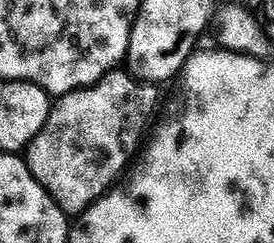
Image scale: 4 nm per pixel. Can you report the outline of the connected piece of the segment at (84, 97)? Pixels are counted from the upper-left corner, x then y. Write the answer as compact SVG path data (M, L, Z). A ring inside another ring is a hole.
M129 72L121 73L106 74L100 84L62 97L47 125L29 145L29 170L70 216L84 214L122 181L130 165L129 154L142 149L158 117L158 87L137 81Z

